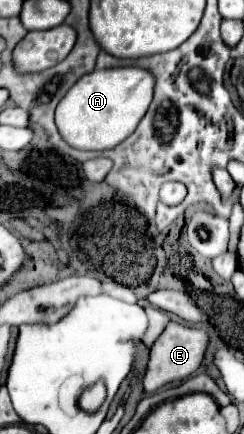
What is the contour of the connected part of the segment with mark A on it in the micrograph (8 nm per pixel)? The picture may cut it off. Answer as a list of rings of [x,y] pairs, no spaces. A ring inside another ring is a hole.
[[[140,67],[94,69],[92,73],[80,77],[56,109],[56,125],[64,141],[86,151],[116,147],[134,133],[140,119],[146,115],[154,97],[154,83],[154,75]]]

